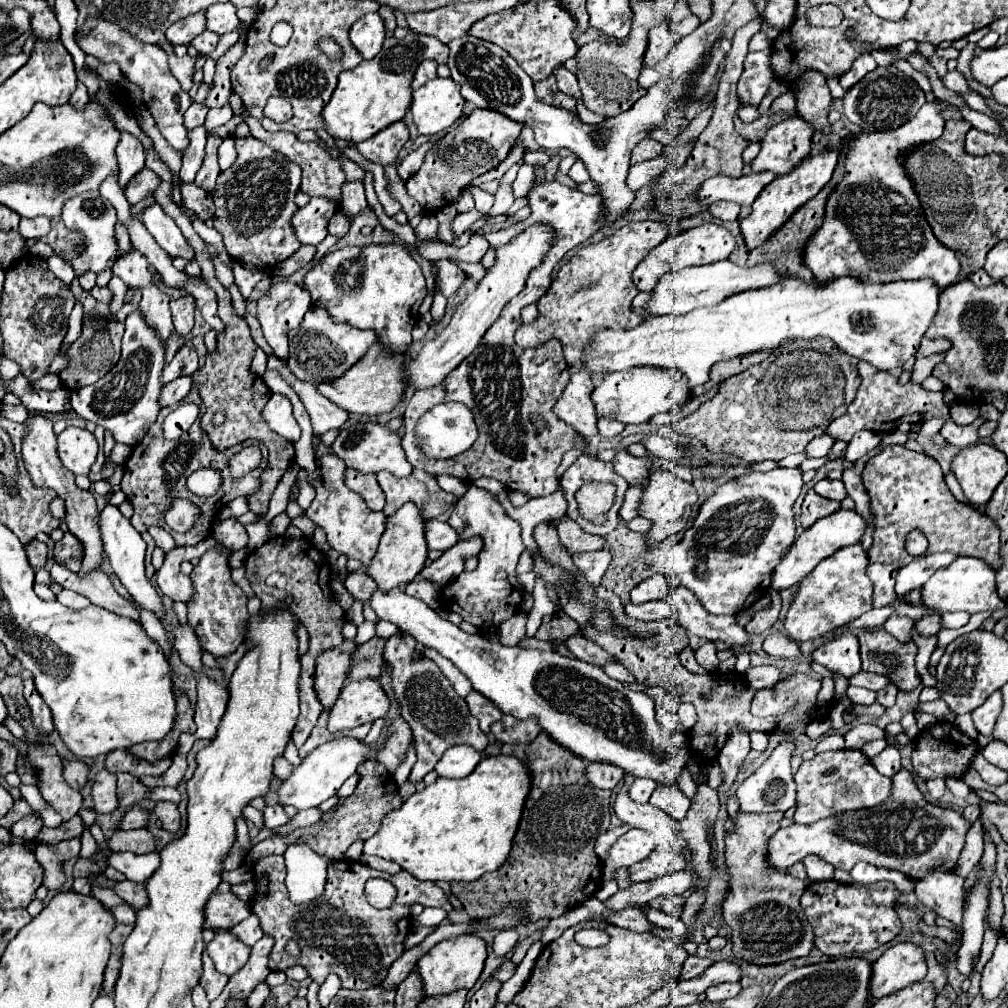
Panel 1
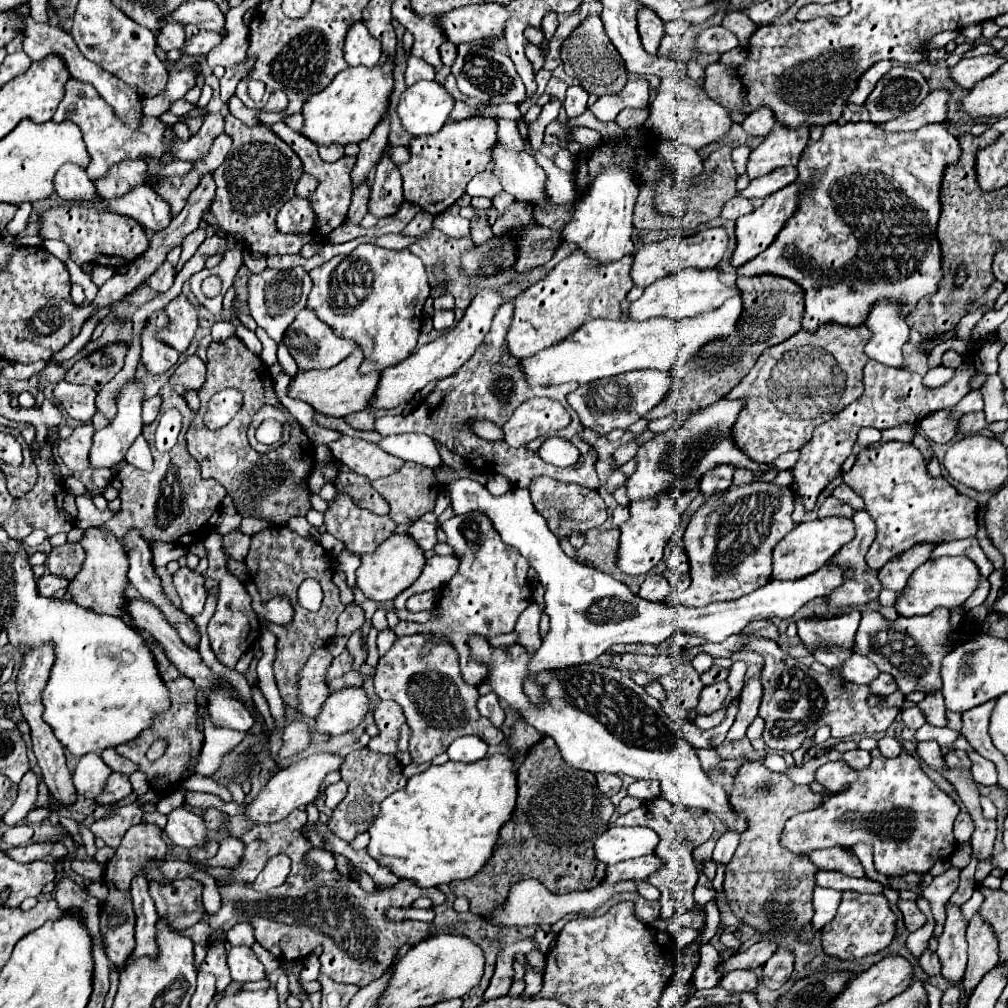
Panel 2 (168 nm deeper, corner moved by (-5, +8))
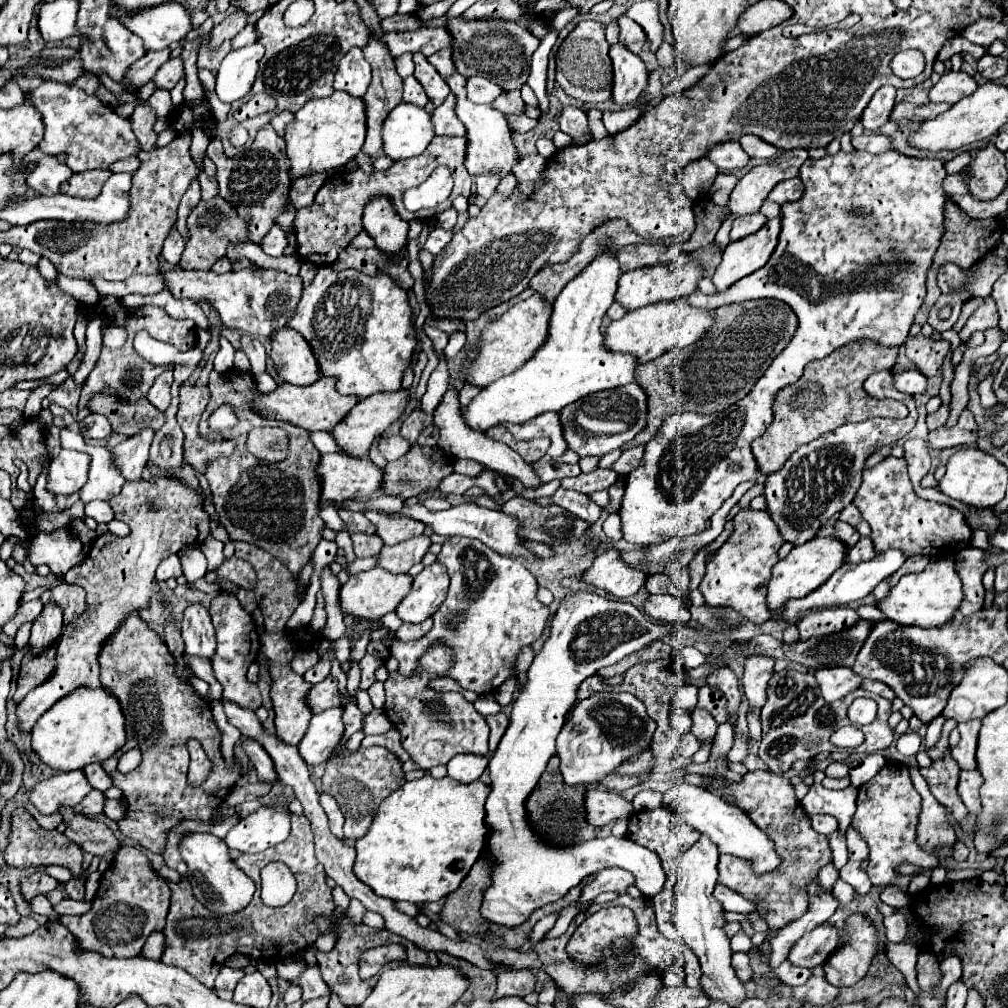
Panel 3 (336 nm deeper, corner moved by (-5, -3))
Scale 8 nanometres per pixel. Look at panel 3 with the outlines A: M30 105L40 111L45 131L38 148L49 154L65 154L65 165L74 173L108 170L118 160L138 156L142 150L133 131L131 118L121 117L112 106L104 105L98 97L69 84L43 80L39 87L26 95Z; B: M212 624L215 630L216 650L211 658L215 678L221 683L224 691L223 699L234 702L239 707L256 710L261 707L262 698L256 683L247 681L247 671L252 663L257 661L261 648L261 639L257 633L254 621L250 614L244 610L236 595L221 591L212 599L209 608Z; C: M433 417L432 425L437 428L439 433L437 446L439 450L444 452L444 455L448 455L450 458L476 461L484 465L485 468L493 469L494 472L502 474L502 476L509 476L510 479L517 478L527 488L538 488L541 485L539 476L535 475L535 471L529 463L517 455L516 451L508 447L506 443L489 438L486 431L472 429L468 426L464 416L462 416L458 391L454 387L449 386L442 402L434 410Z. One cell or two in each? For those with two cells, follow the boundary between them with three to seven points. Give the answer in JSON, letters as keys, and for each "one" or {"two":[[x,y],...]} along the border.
{"A":"one","B":"one","C":"one"}

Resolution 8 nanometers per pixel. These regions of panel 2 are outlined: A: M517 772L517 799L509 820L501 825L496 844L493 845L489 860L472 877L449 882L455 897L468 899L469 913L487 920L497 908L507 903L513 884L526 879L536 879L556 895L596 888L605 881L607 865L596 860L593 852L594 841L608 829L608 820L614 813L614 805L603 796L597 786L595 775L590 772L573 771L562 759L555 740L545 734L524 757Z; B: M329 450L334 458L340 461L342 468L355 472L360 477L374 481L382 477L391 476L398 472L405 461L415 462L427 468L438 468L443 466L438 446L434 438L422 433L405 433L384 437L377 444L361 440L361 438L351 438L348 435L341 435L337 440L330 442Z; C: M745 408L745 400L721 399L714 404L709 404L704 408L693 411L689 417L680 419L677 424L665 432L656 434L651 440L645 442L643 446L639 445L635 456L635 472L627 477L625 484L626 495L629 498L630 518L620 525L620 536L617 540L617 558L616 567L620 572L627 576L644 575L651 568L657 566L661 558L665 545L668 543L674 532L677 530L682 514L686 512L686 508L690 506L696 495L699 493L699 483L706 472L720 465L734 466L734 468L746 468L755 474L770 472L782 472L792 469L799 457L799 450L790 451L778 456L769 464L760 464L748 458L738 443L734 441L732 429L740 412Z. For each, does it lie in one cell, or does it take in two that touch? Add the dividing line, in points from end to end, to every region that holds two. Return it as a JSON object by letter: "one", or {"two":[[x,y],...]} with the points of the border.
{"A":"one","B":{"two":[[377,444],[388,453],[396,455],[404,461]]},"C":{"two":[[697,486],[681,494],[671,490],[656,498],[629,503]]}}

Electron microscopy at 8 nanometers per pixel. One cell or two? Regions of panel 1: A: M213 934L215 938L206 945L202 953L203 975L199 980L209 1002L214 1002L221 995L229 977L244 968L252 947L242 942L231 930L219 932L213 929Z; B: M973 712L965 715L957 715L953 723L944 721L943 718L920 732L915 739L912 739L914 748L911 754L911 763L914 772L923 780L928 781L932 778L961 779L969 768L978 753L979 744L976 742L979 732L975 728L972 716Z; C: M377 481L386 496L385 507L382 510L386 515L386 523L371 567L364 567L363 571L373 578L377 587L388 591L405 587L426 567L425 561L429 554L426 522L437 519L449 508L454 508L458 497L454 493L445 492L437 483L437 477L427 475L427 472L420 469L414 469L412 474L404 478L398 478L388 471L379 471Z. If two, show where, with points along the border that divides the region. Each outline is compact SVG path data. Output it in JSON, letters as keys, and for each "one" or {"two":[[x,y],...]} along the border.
{"A":{"two":[[204,953],[211,958],[214,966],[228,977]]},"B":{"two":[[953,723],[964,733],[975,741]]},"C":{"two":[[386,516],[405,501],[410,500],[421,509],[428,519]]}}

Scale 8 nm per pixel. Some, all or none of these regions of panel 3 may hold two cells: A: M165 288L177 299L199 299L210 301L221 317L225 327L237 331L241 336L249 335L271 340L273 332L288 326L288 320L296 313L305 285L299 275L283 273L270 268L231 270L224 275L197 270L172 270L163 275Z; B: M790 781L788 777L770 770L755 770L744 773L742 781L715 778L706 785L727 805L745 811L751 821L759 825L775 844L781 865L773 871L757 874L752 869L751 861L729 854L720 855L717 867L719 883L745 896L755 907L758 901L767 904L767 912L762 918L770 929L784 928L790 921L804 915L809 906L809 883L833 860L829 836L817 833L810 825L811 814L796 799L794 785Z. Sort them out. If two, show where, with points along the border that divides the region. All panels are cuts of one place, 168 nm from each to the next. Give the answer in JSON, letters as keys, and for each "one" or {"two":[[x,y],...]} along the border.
{"A":"one","B":"one"}

